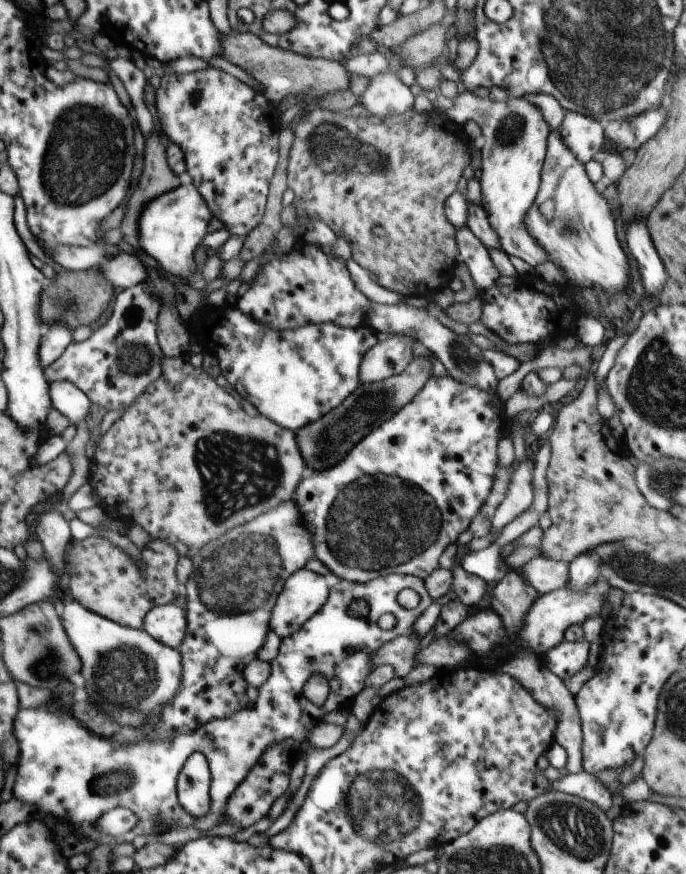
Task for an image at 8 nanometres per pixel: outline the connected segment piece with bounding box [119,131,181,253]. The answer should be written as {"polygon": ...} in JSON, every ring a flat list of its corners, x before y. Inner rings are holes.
{"polygon":[[153,131,146,136,143,170,138,186,127,204,126,216,119,227,123,240,130,244,135,252,141,253,138,246,138,214,142,212,142,206,179,185,179,177,170,169,165,148,158,134]]}

